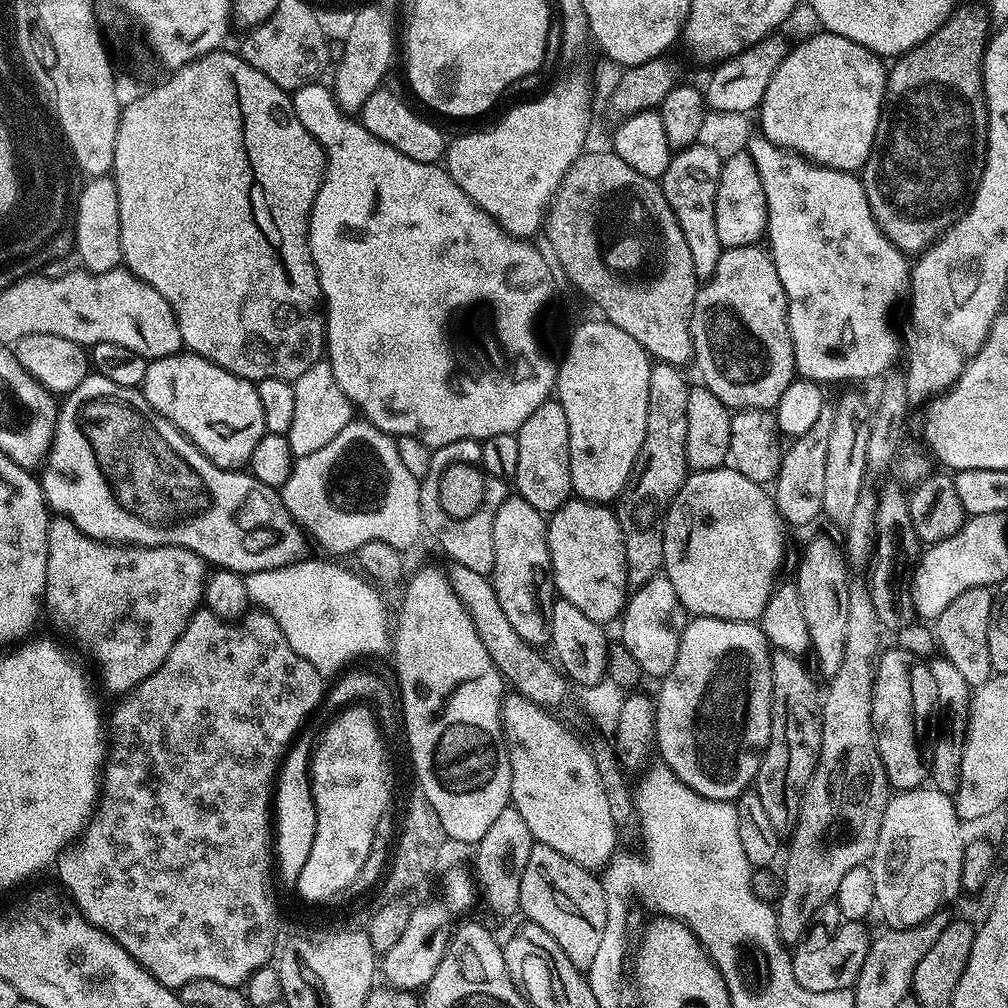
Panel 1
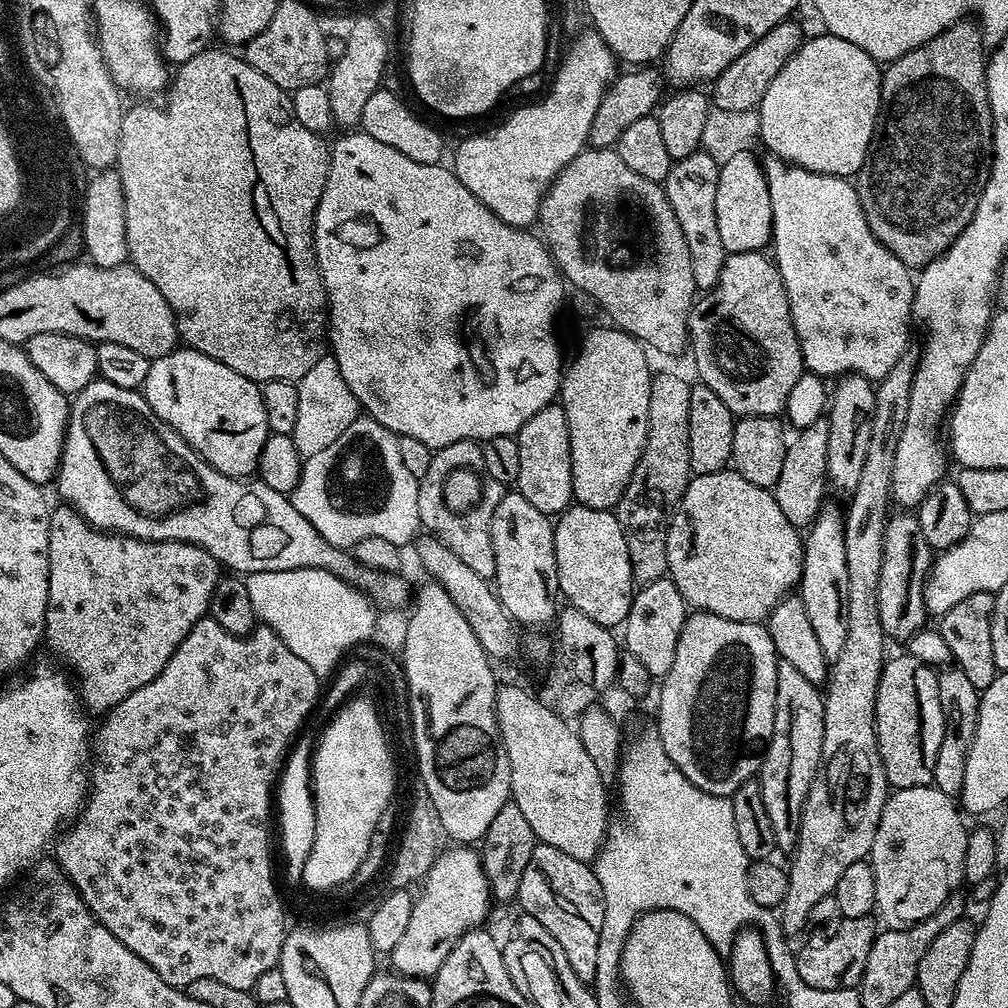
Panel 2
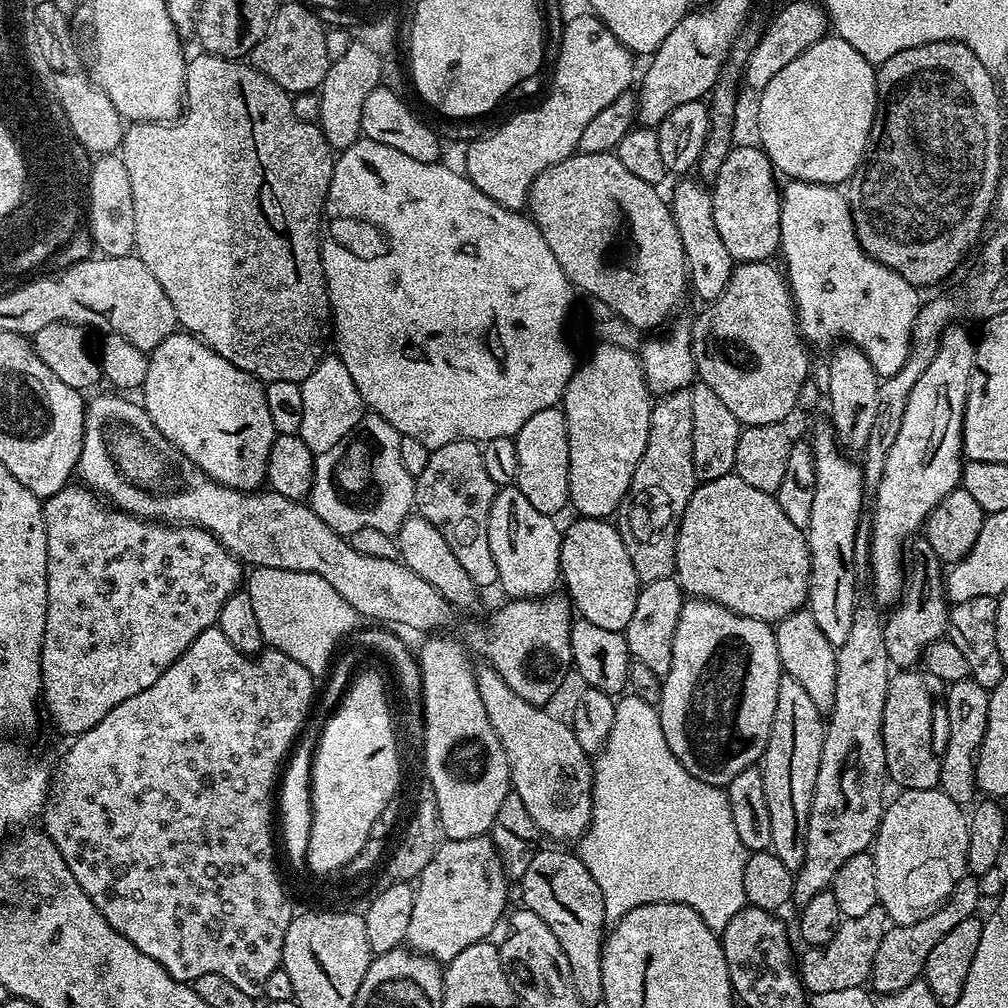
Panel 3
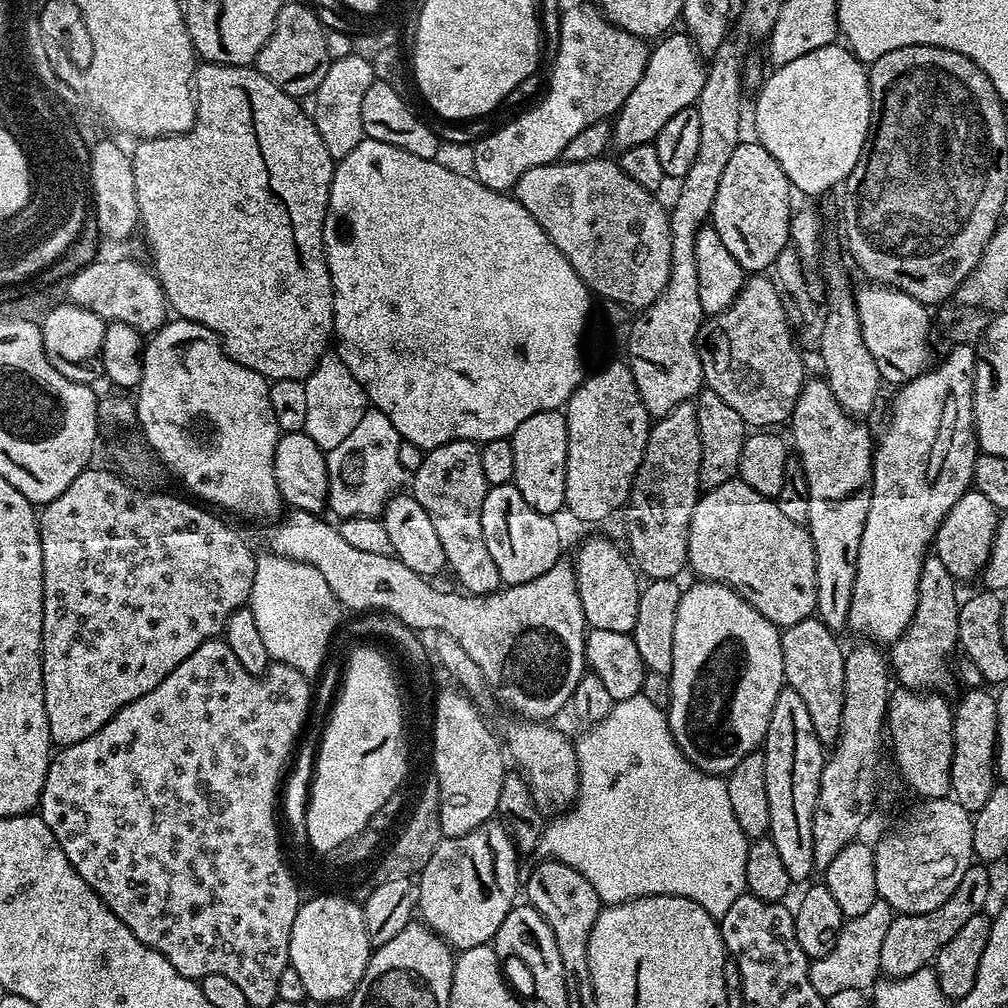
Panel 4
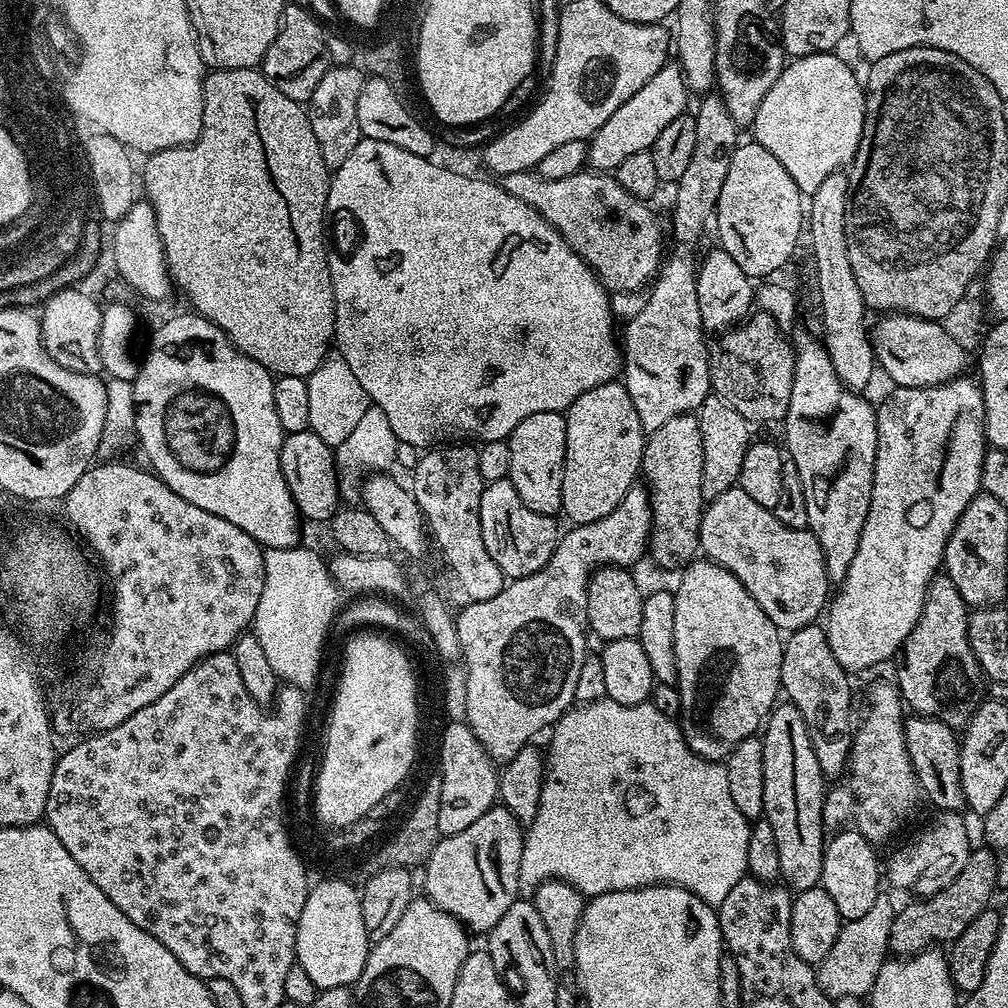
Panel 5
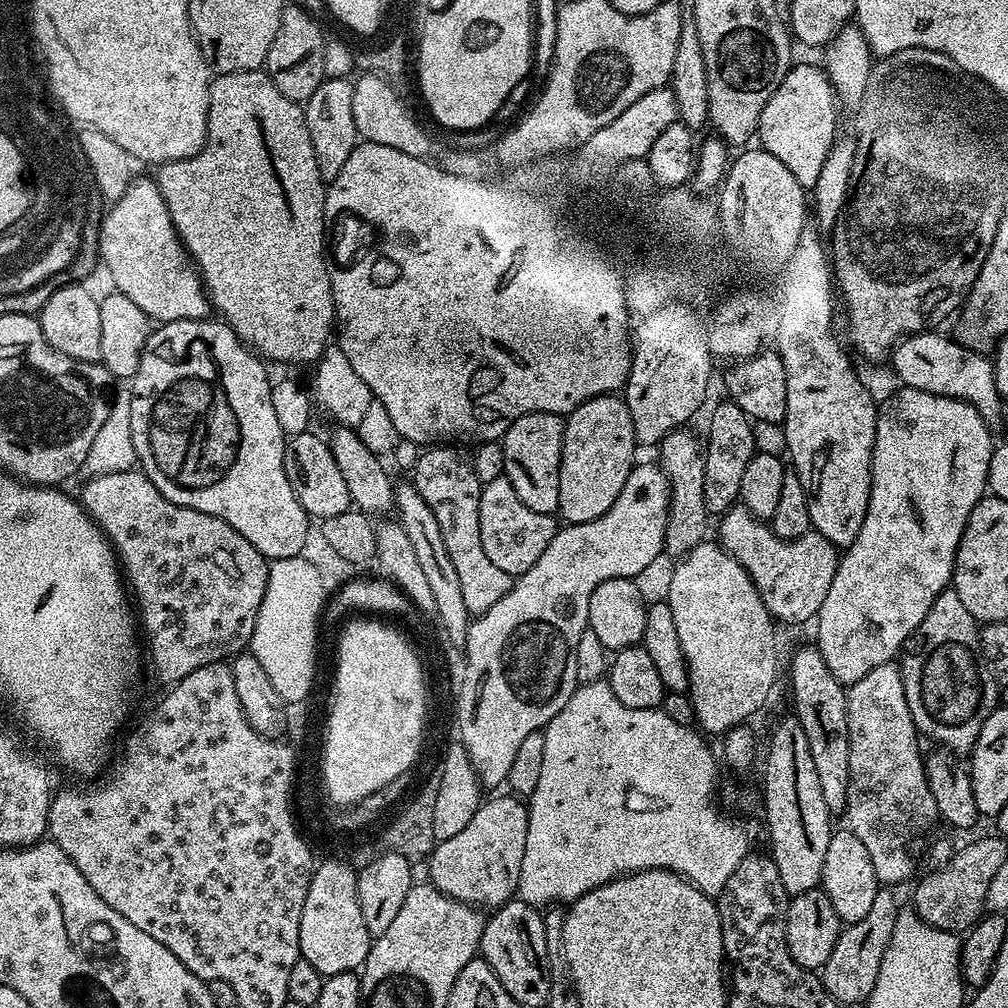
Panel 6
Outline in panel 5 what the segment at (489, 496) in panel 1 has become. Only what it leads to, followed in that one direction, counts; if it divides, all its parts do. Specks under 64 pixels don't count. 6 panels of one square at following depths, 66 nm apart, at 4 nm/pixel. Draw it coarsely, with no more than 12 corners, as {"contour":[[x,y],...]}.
{"contour":[[476,448],[425,451],[410,491],[469,601],[504,572],[482,542]]}

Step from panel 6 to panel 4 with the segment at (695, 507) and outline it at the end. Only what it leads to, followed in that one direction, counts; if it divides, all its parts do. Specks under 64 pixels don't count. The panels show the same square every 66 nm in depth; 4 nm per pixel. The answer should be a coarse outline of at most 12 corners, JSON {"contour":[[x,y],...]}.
{"contour":[[687,400],[649,427],[622,512],[648,580],[688,568],[702,442]]}

